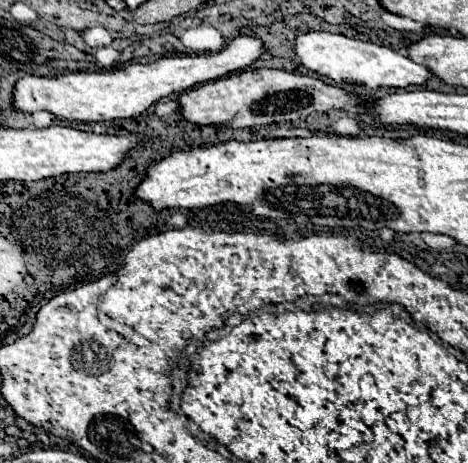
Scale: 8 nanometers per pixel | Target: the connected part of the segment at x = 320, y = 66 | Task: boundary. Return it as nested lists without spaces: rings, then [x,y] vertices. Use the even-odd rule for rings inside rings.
[[[308,32],[296,38],[296,54],[304,68],[322,74],[336,84],[364,84],[368,88],[406,88],[412,84],[424,84],[430,70],[422,64],[412,62],[408,56],[394,52],[372,42],[362,42],[330,32]]]

